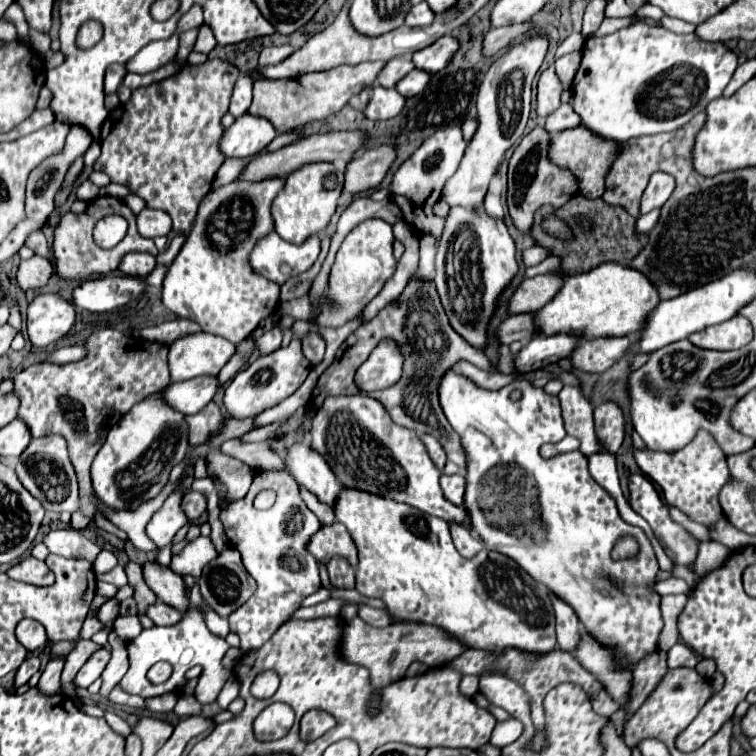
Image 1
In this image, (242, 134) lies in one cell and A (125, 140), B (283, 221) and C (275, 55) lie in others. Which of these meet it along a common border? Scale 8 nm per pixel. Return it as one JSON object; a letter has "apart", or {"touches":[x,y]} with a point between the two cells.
{"A":{"touches":[219,144]},"B":"apart","C":"apart"}

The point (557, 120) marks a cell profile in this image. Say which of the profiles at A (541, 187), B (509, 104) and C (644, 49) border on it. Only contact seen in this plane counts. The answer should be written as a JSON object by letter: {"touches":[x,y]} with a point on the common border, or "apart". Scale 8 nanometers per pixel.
{"A":{"touches":[546,128]},"B":"apart","C":{"touches":[577,113]}}

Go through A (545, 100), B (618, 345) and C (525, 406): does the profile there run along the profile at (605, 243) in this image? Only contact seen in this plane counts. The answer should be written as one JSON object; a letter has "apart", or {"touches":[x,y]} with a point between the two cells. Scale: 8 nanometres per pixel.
{"A":"apart","B":"apart","C":"apart"}

